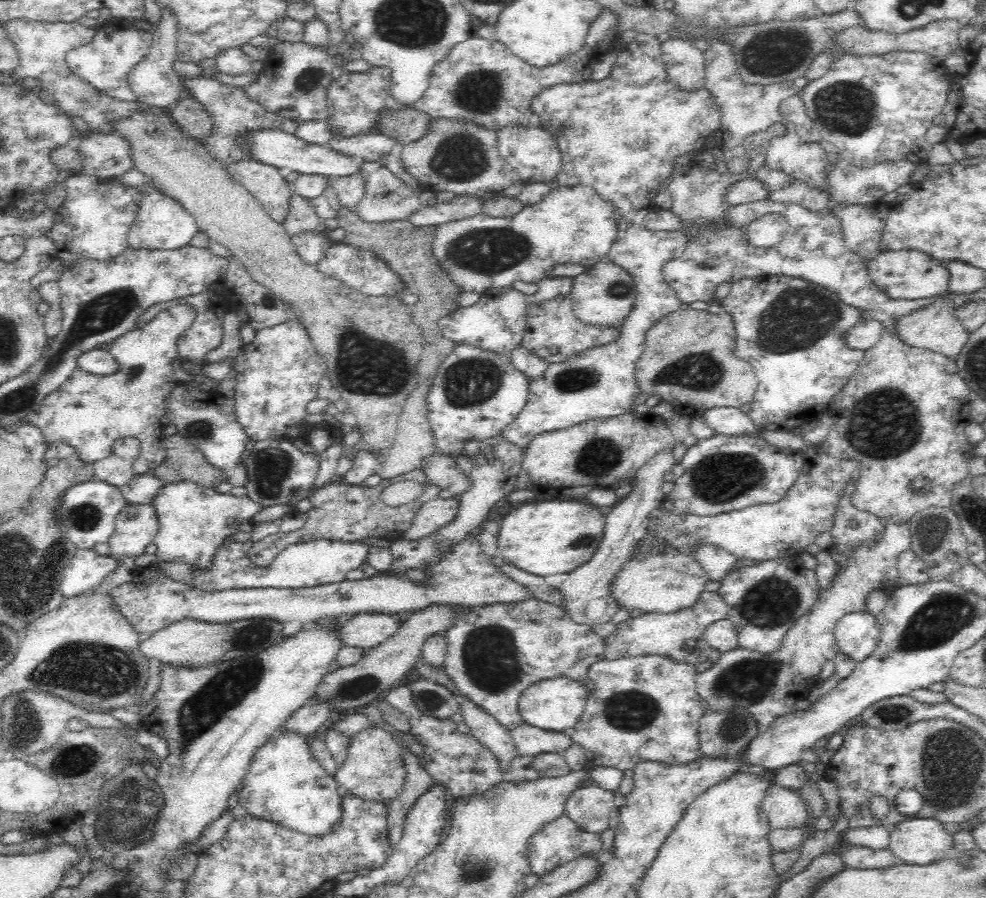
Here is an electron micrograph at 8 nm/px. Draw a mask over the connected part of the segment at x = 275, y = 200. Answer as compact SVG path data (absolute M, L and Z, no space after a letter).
M252 158L238 160L226 166L234 181L240 183L252 196L258 199L258 202L264 207L264 210L270 215L270 218L276 222L282 222L288 212L289 202L292 195L291 185L280 175L275 166L258 162Z

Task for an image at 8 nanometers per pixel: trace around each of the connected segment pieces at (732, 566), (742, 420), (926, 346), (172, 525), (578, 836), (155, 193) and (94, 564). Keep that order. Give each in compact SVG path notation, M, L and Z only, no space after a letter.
M698 545L693 557L702 565L710 580L723 581L738 568L738 559L714 545Z
M736 407L708 408L701 417L712 430L715 430L716 434L735 437L746 435L757 429L747 413Z
M938 299L927 307L900 318L892 330L894 335L906 346L940 353L950 358L955 358L961 352L969 338L969 334L954 314L954 306L950 303L950 299Z
M192 481L166 483L158 490L158 494L152 502L152 507L154 507L154 513L156 513L156 520L158 521L158 532L153 540L153 543L157 546L155 552L157 561L183 562L198 568L208 566L216 550L226 542L224 538L230 536L230 534L236 534L238 526L242 522L251 522L254 514L260 512L262 508L258 503L250 500L248 496L237 497L229 493L220 494L215 491L215 488L204 487Z
M564 814L553 822L546 823L541 830L538 830L538 833L530 838L527 855L531 874L536 875L540 880L582 854L594 854L594 852L601 851L601 847L600 835L580 830L577 824Z
M152 183L140 184L136 216L126 238L128 246L148 250L176 250L186 246L198 231L195 218L175 198L158 190Z
M77 549L62 570L59 589L65 598L84 594L94 590L117 567L116 559L108 555L101 556L94 549Z

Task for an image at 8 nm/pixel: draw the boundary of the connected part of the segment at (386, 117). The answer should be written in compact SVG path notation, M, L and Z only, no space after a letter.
M414 109L384 113L379 118L378 132L394 137L402 146L428 135L431 118Z

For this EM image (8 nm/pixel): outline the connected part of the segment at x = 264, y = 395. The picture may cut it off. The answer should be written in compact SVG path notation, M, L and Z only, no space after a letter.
M296 318L258 331L254 341L244 346L236 364L238 369L234 376L236 382L234 414L244 432L255 441L282 437L288 426L300 425L306 418L306 404L317 398L320 382L327 370L324 360L312 347L307 330Z

